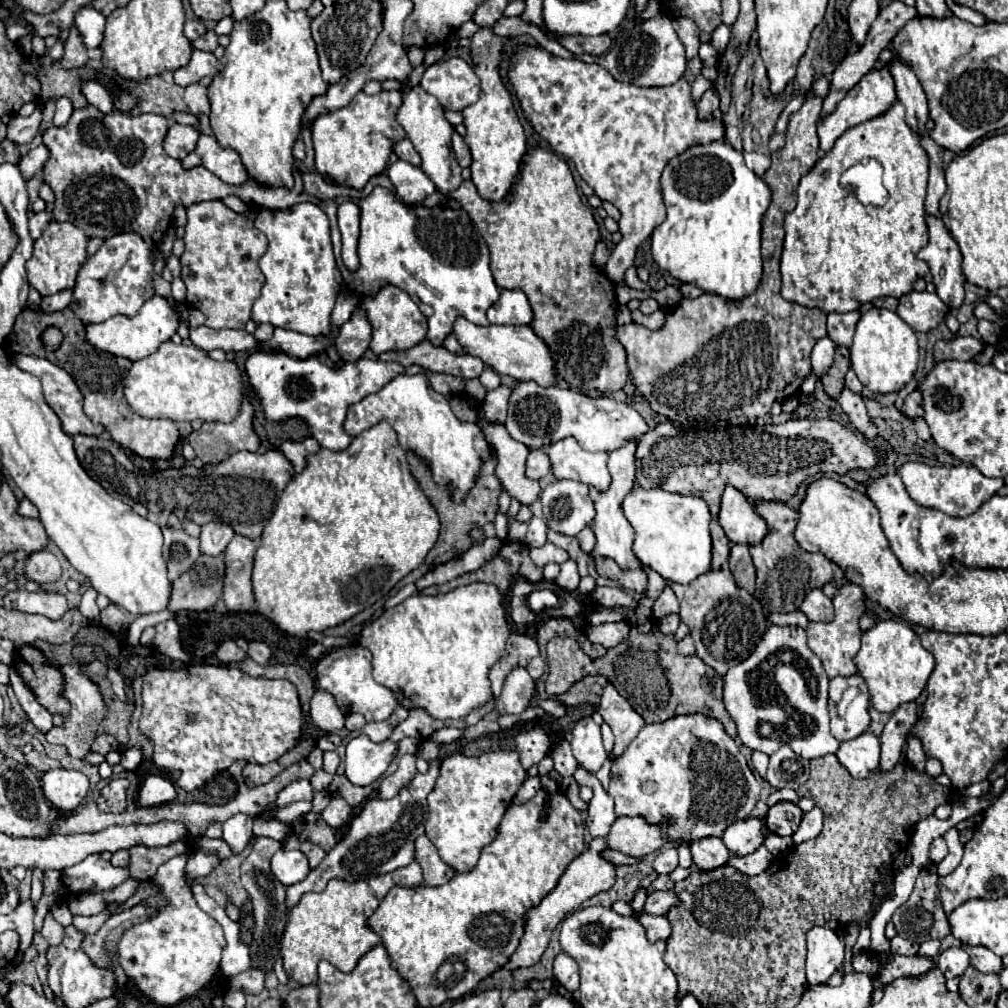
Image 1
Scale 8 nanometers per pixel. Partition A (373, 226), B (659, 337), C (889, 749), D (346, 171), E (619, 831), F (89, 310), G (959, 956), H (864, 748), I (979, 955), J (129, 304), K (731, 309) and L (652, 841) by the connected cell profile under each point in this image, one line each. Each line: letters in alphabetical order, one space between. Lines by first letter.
A
B K
C
D
E L
F J
G
H
I

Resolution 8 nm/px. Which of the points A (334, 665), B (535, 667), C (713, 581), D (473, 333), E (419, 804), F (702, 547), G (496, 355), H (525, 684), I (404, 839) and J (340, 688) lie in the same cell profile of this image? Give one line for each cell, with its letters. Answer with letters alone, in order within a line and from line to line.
A J
B
C
D G
E I
F
H

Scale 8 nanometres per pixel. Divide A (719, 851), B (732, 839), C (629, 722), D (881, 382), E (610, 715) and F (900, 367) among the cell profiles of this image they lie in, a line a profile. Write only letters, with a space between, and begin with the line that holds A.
A
B
C E
D F

